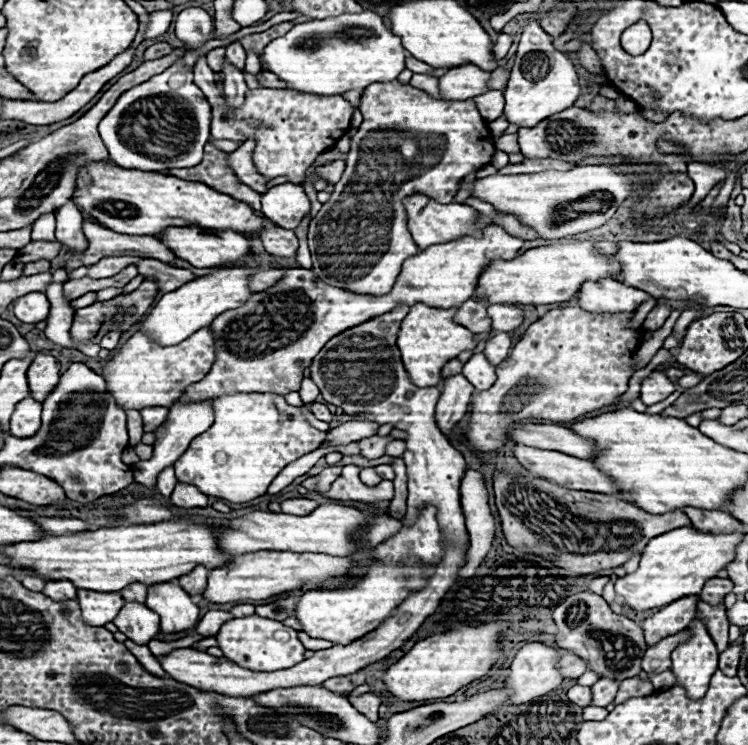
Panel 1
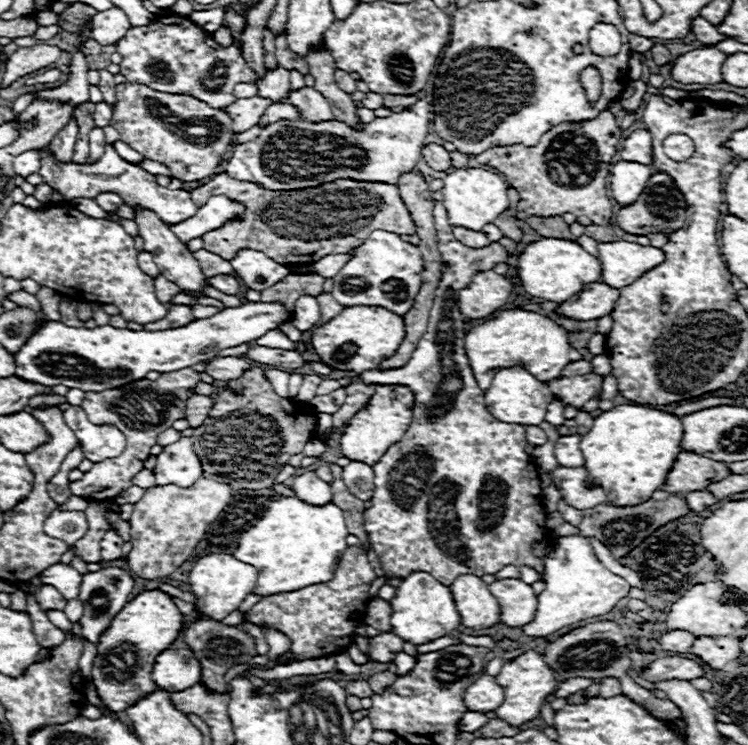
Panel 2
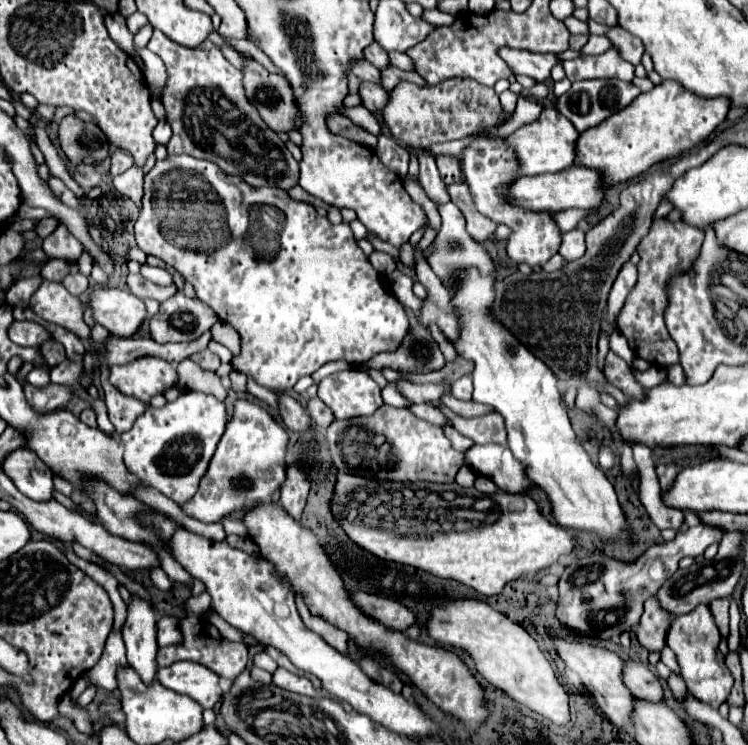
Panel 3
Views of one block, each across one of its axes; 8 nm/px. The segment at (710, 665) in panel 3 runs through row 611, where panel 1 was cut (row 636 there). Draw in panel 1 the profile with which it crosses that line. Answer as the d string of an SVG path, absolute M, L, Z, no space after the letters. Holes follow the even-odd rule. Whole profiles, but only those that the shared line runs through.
M698 618L690 624L692 638L680 644L672 652L670 670L676 676L676 684L682 686L690 700L698 700L704 696L710 676L718 670L718 650L704 626Z

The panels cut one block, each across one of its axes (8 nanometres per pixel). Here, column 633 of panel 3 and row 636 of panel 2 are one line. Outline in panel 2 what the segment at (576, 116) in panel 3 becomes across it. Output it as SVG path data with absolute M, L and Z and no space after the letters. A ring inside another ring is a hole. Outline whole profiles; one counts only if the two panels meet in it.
M102 568L98 572L88 572L84 574L82 578L82 584L80 584L80 594L76 596L76 600L82 602L84 606L84 612L78 620L80 628L82 628L82 636L92 642L92 644L98 644L100 642L100 636L108 630L112 618L124 608L124 604L128 602L130 598L130 592L134 588L134 580L132 576L122 570L122 568Z

